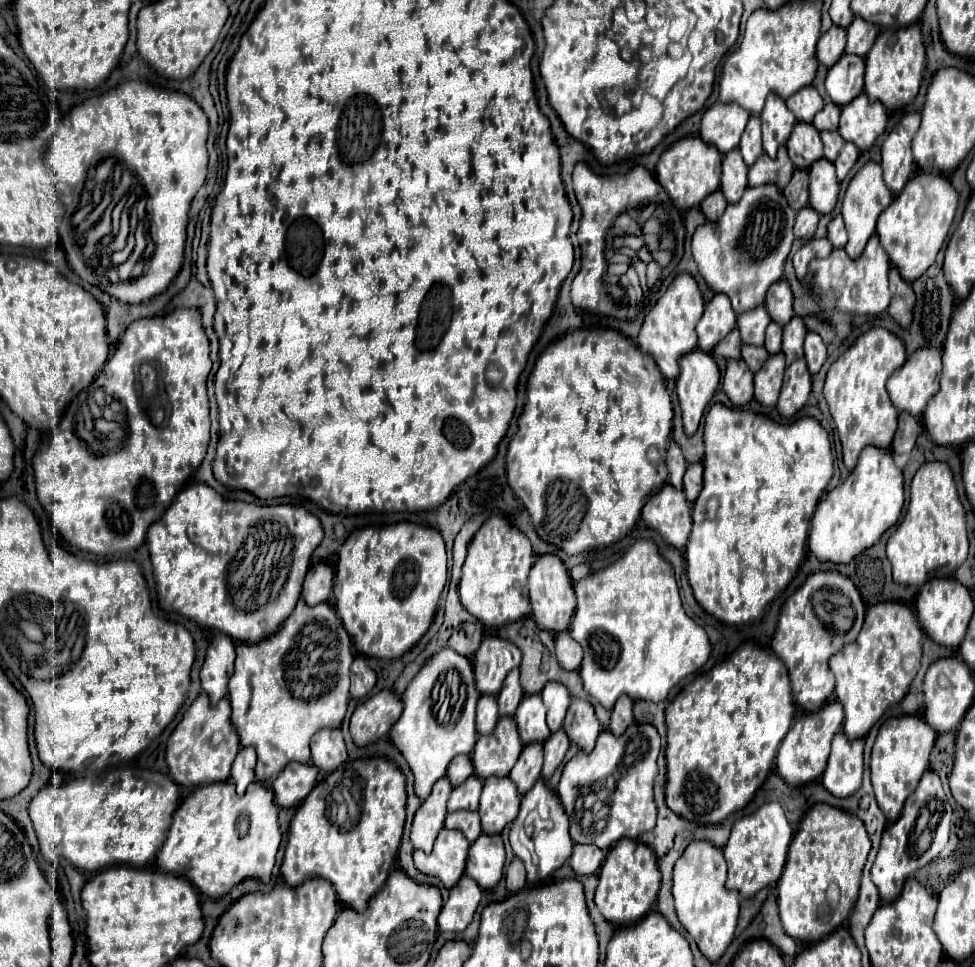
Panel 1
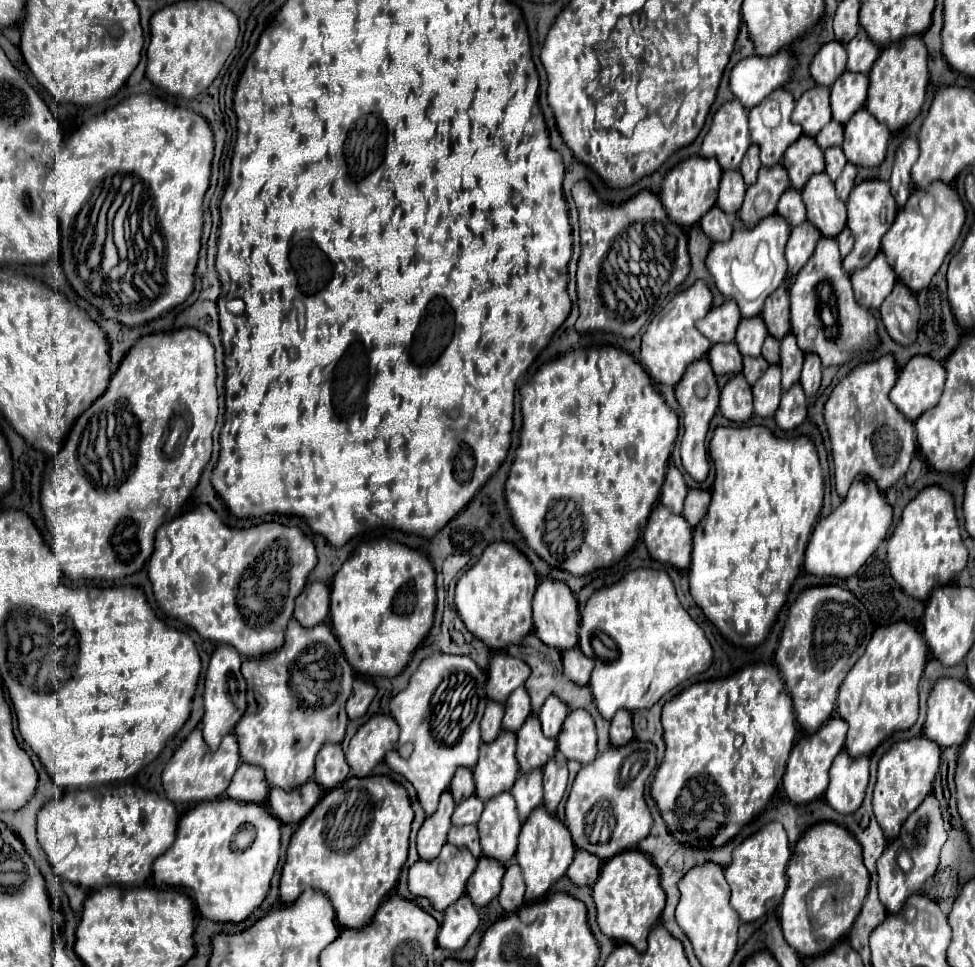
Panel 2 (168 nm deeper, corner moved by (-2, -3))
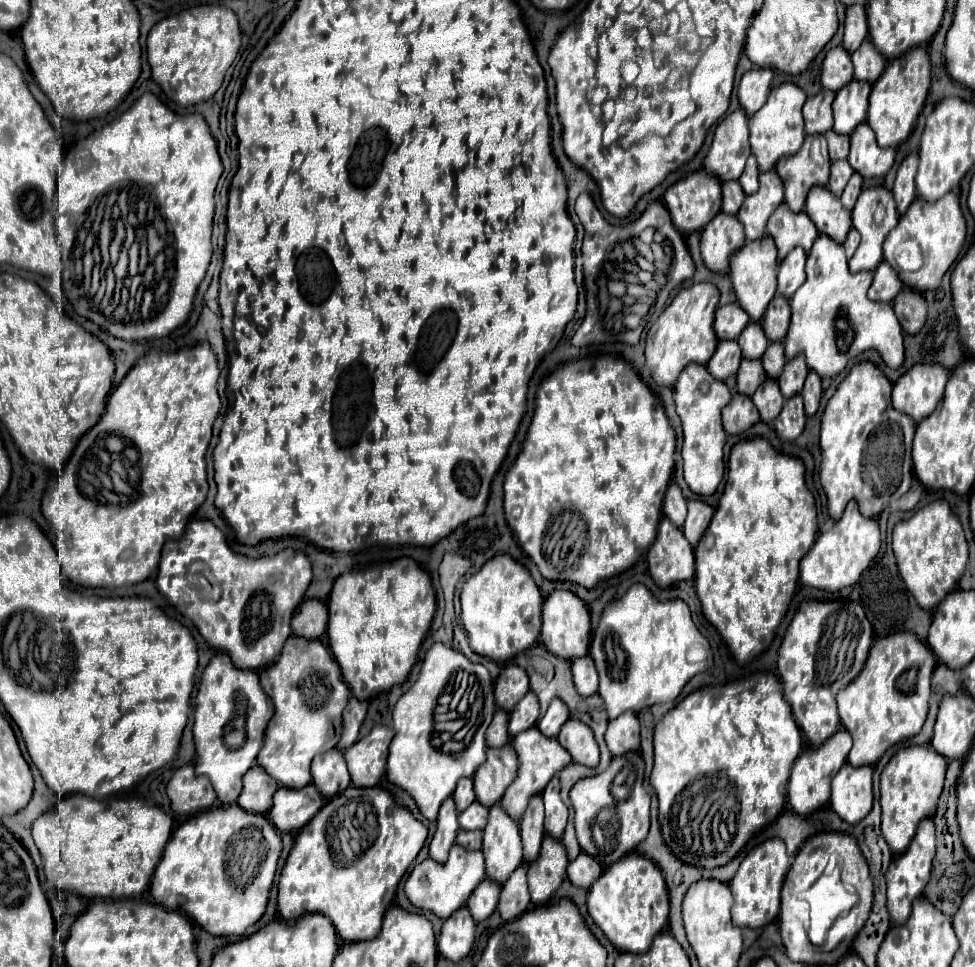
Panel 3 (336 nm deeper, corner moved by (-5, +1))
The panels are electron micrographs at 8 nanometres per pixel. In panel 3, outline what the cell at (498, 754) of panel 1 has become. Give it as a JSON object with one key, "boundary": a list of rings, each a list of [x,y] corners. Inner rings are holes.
{"boundary":[[[509,742],[501,748],[487,748],[487,760],[473,776],[477,800],[487,808],[499,802],[503,792],[515,780],[517,768],[519,758]]]}

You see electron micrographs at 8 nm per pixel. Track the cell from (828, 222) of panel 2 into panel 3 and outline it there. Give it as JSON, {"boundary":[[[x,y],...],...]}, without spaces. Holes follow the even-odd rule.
{"boundary":[[[813,186],[809,190],[805,212],[811,214],[819,234],[831,236],[835,242],[843,242],[851,228],[851,212],[843,208],[841,200],[829,192],[827,186]]]}

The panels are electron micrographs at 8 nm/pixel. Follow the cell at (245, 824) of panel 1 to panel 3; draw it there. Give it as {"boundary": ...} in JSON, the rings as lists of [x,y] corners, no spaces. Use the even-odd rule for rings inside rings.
{"boundary":[[[239,804],[209,808],[197,812],[173,832],[173,838],[167,842],[163,856],[155,868],[151,894],[155,902],[163,904],[165,908],[179,908],[181,912],[187,912],[213,936],[241,936],[265,912],[279,854],[281,836],[267,816],[247,812]]]}

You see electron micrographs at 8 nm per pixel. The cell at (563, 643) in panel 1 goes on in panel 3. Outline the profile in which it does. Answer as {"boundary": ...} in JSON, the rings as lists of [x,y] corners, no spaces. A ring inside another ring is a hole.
{"boundary":[[[587,656],[571,660],[571,672],[573,672],[577,692],[581,696],[591,696],[597,692],[599,678],[597,678],[597,670],[593,666],[593,660],[589,660]]]}

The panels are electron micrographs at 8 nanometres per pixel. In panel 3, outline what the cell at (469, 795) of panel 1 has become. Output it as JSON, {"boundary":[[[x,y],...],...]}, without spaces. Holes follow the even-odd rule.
{"boundary":[[[477,800],[459,814],[459,828],[461,830],[481,830],[487,824],[487,808]]]}

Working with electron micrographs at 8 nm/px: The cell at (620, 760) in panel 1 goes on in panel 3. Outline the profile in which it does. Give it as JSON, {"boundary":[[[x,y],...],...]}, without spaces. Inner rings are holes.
{"boundary":[[[639,752],[613,758],[609,768],[601,774],[581,778],[569,792],[575,810],[575,832],[581,848],[595,856],[603,866],[613,864],[621,856],[633,852],[649,832],[651,798],[643,786],[645,762]]]}

